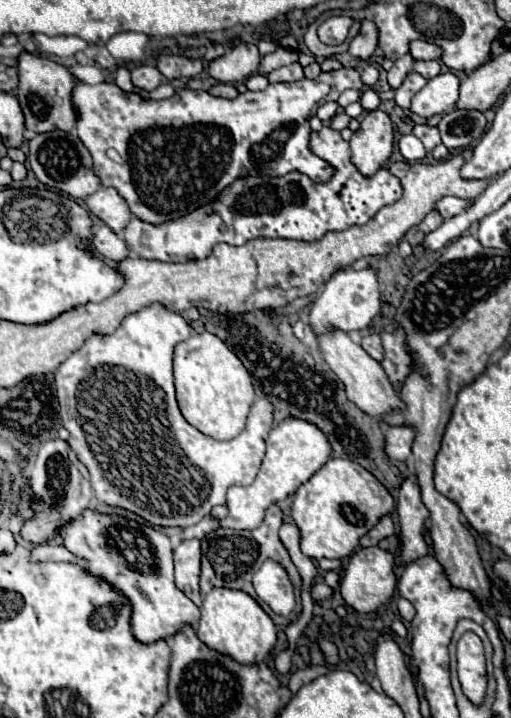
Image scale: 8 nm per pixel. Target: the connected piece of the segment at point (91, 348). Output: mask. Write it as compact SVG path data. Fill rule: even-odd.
M153 303L133 315L127 315L121 325L117 327L115 333L111 335L97 335L93 333L91 337L87 337L87 341L83 343L83 347L77 351L77 355L71 355L67 361L63 361L55 373L55 383L57 383L57 397L59 397L59 405L61 405L61 421L63 427L69 431L69 447L77 453L77 459L89 469L91 475L91 485L95 491L97 501L109 505L109 507L121 507L127 509L131 513L137 513L139 517L143 517L147 523L151 525L159 525L159 527L189 527L199 523L205 515L209 515L211 507L215 505L225 505L225 493L229 487L233 485L251 485L259 467L261 467L261 459L265 455L265 439L273 427L273 405L267 399L257 399L251 405L249 417L247 417L247 427L231 441L215 441L207 435L203 435L201 431L197 431L195 427L191 427L175 401L175 387L173 387L173 369L171 369L171 359L173 359L173 349L179 341L189 339L193 333L193 327L179 315L169 311L165 305L161 303Z

